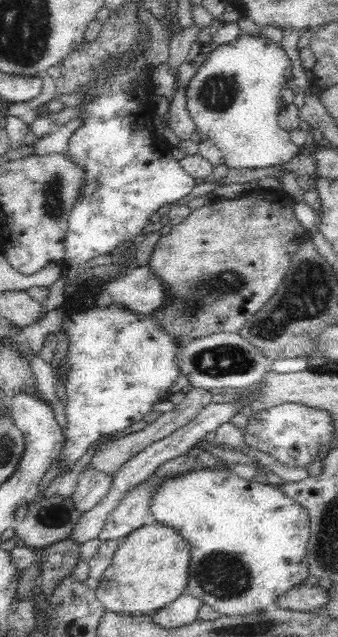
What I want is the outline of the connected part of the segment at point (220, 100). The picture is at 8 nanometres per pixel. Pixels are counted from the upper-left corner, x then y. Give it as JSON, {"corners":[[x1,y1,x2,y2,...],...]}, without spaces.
{"corners":[[240,34,235,40,232,40,228,44,217,46,212,50,212,53,208,54,204,63,198,68,198,71,192,76,189,84,185,87,187,110,195,123,196,134,199,135,202,133,202,135,207,135,207,137,214,142,214,145,222,150,224,154,224,164,232,169,254,169,258,167,279,166,288,160,292,160,302,149,299,149,297,145,291,142,290,132,282,129,278,123,278,115,285,109,284,102,282,101,282,96,284,92,286,92,285,84,289,79,292,79,292,77,292,61,288,58,282,46,280,47,265,36]]}

